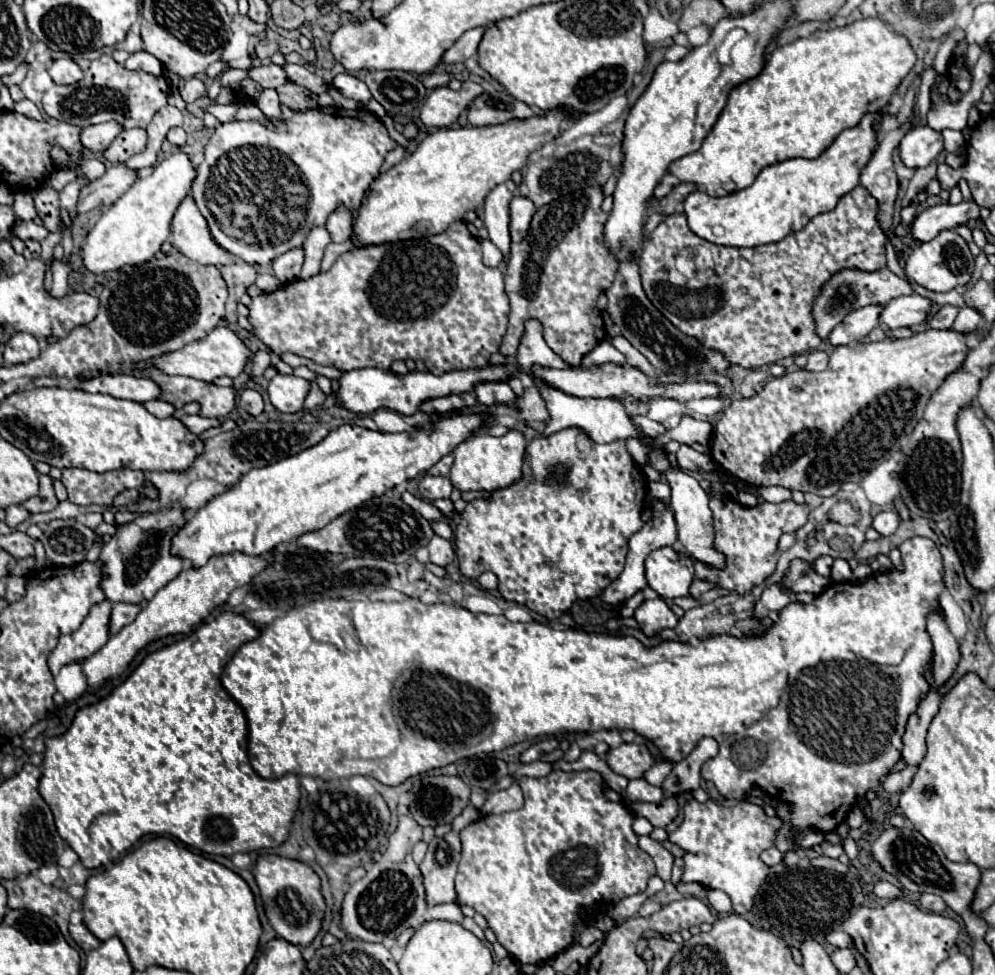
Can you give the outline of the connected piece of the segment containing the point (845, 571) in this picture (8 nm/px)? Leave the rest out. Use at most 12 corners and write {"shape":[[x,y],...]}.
{"shape":[[836,559],[832,565],[832,581],[850,581],[852,569],[848,561]]}

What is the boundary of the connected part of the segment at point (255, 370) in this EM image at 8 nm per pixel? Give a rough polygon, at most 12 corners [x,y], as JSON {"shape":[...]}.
{"shape":[[266,351],[256,353],[256,365],[250,369],[250,379],[262,375],[268,367]]}

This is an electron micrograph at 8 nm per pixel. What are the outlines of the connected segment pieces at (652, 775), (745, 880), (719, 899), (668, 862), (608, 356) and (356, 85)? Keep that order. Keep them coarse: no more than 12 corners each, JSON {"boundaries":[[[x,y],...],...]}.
{"boundaries":[[[656,763],[644,773],[648,783],[660,787],[672,763]],[[684,805],[682,883],[752,909],[782,821],[762,807]],[[708,891],[708,901],[720,915],[730,913],[730,899]],[[638,837],[638,845],[656,863],[662,881],[670,881],[674,857],[654,839]],[[608,341],[584,355],[582,367],[622,363],[626,357]],[[336,75],[334,85],[342,95],[360,105],[372,99],[366,83],[354,75]]]}

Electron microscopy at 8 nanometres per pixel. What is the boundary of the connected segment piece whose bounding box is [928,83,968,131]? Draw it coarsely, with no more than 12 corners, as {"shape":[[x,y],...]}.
{"shape":[[932,85],[928,125],[934,131],[964,129],[968,107],[944,103]]}

